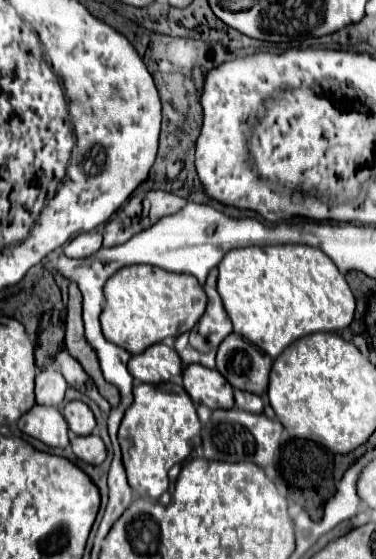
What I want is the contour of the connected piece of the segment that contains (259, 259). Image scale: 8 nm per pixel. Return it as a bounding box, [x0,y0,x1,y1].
[217,245,355,359]

